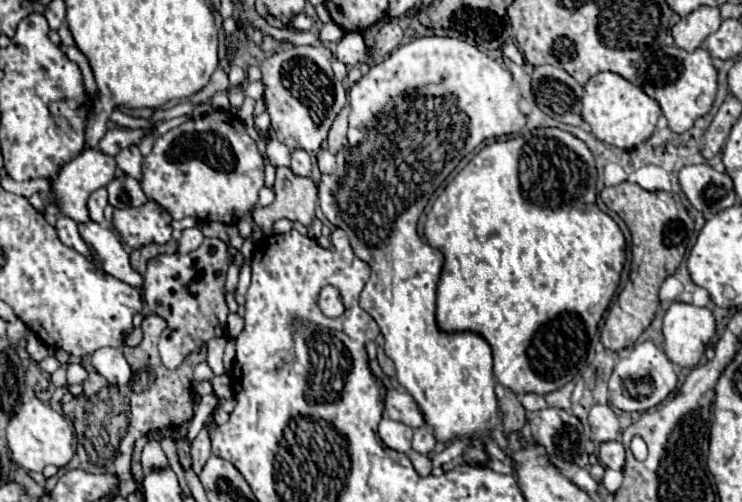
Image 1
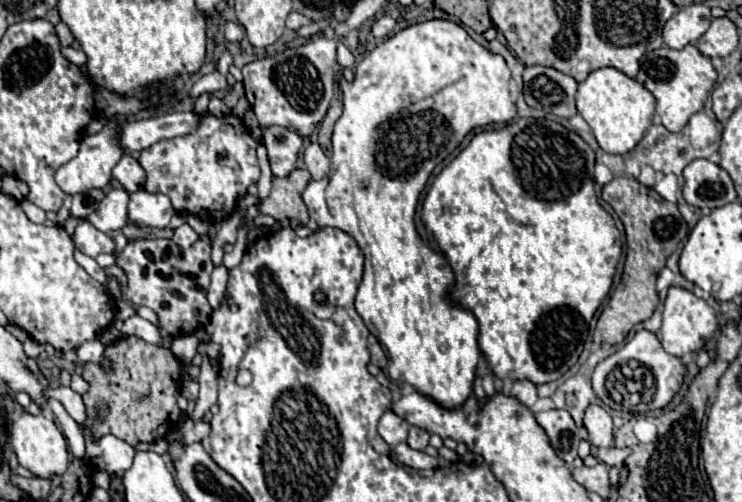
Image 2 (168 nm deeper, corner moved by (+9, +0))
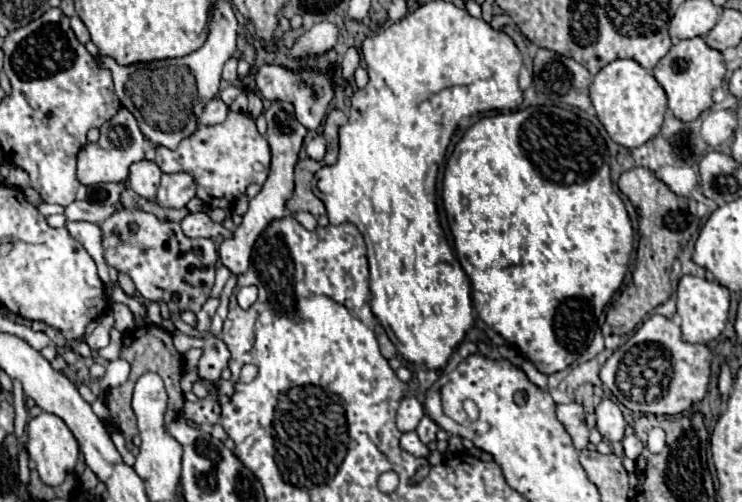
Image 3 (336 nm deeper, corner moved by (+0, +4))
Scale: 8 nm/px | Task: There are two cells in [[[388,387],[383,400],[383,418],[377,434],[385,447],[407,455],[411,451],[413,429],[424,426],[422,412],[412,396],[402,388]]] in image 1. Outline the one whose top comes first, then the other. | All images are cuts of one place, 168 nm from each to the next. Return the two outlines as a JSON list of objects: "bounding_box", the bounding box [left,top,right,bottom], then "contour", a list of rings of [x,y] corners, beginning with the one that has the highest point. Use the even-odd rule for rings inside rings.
[{"bounding_box":[383,387,424,429],"contour":[[[388,387],[383,400],[383,417],[407,424],[413,429],[424,426],[422,412],[419,411],[412,396],[402,388]]]},{"bounding_box":[377,417,413,455],"contour":[[[383,417],[380,420],[377,434],[385,447],[407,455],[411,451],[413,428],[402,422]]]}]

